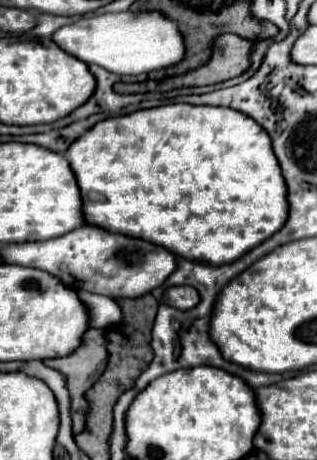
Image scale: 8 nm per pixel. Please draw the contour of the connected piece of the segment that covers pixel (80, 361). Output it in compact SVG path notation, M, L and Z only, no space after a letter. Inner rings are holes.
M90 329L84 335L82 345L68 357L62 359L46 359L44 361L48 367L64 373L68 377L68 391L72 395L72 419L74 419L74 433L82 433L84 431L84 413L88 413L88 399L86 399L86 391L98 381L100 373L104 373L106 365L108 365L108 349L106 349L106 333L102 329Z

